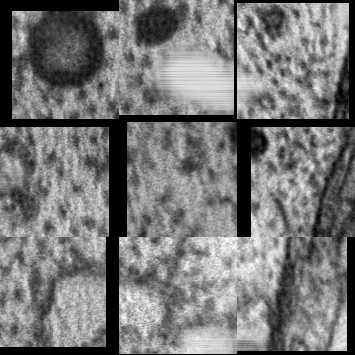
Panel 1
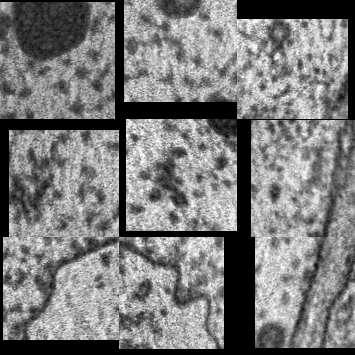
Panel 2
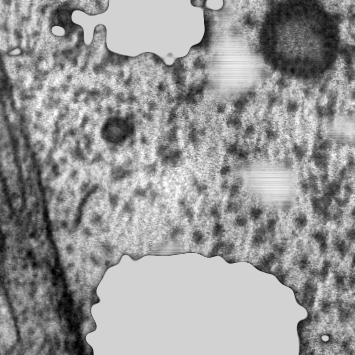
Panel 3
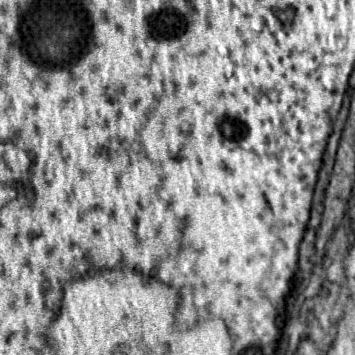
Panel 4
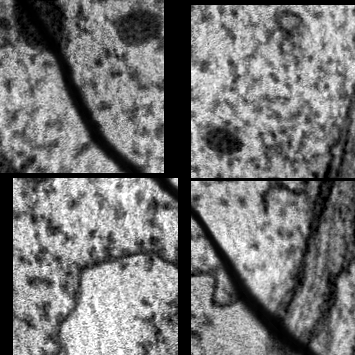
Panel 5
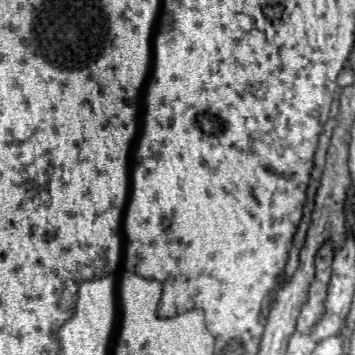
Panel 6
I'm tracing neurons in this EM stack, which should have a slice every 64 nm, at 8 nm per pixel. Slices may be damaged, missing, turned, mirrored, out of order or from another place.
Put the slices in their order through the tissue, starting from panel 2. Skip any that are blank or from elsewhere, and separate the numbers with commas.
2, 5, 6, 4, 1, 3

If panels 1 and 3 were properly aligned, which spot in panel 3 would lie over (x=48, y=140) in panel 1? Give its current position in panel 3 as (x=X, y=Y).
(x=299, y=132)

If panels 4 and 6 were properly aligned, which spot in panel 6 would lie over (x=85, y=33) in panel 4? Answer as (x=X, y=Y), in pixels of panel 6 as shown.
(x=102, y=36)

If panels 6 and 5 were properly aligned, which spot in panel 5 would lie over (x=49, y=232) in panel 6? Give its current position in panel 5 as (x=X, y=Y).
(x=52, y=226)

